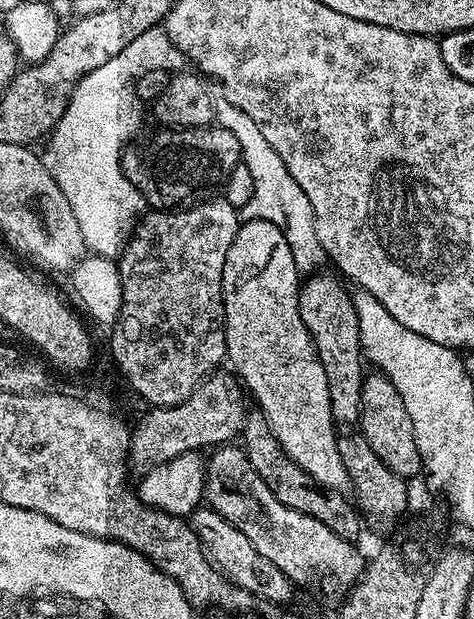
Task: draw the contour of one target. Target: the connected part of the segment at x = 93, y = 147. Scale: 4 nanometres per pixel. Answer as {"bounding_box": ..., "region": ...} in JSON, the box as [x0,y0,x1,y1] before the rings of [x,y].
{"bounding_box":[42,29,186,260],"region":[[[153,29],[142,33],[142,37],[134,37],[134,41],[130,41],[130,45],[126,45],[126,49],[118,53],[118,57],[110,57],[110,61],[106,61],[101,68],[94,69],[78,81],[69,97],[67,111],[47,136],[48,152],[43,152],[42,155],[44,167],[54,177],[58,189],[62,189],[66,201],[70,201],[70,209],[74,209],[74,217],[78,217],[78,229],[82,229],[85,248],[93,256],[115,260],[124,250],[134,224],[146,211],[142,193],[138,193],[138,189],[130,185],[120,165],[120,154],[137,138],[136,130],[140,127],[142,102],[137,97],[133,84],[151,70],[162,69],[176,73],[185,63],[186,56],[173,45],[163,30]]]}

